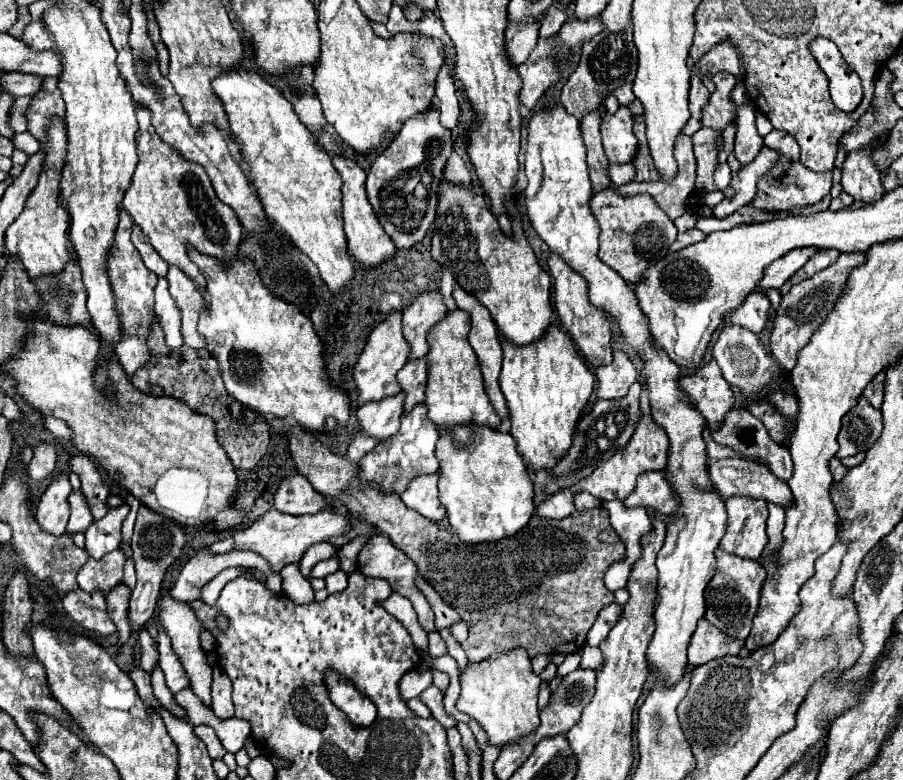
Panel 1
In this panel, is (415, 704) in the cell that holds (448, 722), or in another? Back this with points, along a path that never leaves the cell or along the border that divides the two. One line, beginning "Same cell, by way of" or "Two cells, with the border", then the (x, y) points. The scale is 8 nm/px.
Two cells, with the border (420, 697), (420, 699), (429, 707), (429, 710), (431, 710), (432, 717)

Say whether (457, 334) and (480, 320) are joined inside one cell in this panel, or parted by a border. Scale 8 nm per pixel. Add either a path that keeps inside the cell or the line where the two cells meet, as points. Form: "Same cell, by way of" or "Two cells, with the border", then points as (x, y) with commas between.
Two cells, with the border (457, 309), (466, 312), (470, 316), (468, 341), (477, 355), (485, 383), (485, 390), (493, 406)

